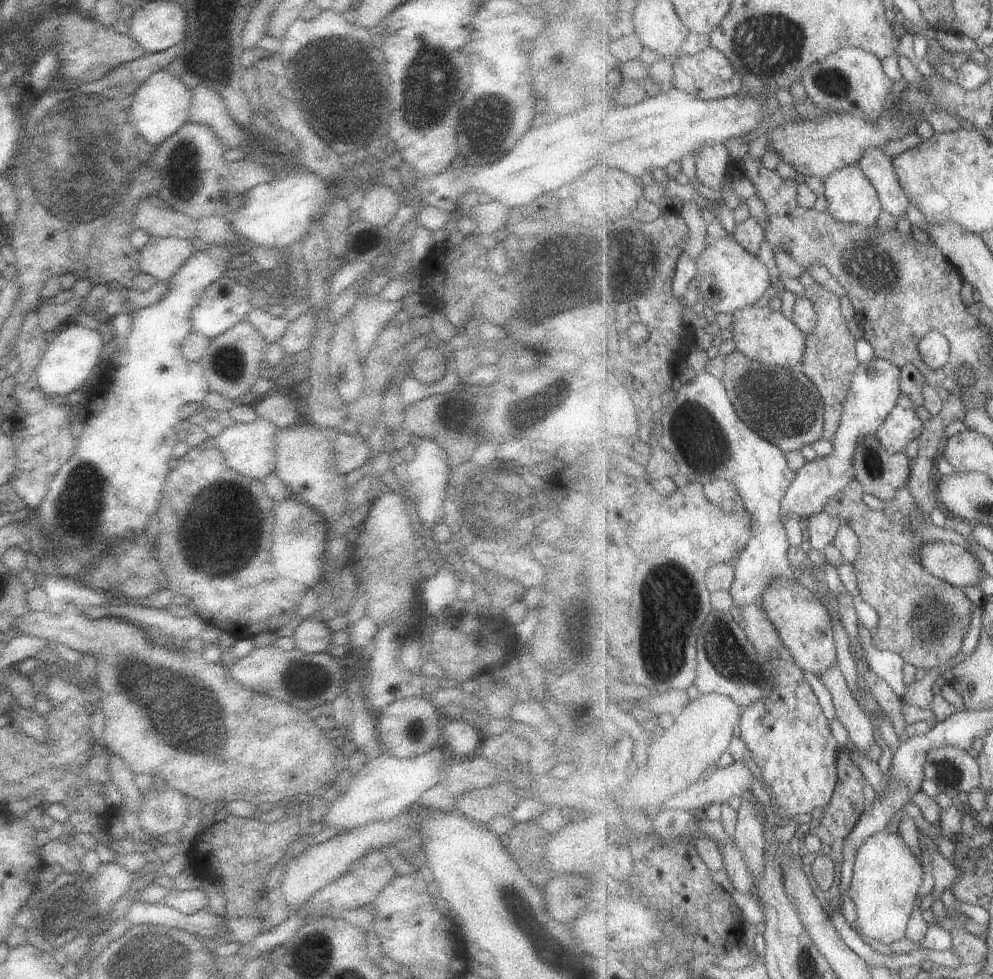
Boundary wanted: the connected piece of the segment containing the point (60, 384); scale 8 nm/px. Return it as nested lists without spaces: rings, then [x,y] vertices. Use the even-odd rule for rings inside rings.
[[[70,321],[62,330],[57,332],[55,338],[46,345],[36,371],[36,384],[43,395],[55,397],[75,397],[75,392],[83,388],[83,382],[89,376],[97,374],[99,366],[107,352],[108,346],[100,338],[97,330],[89,330]]]

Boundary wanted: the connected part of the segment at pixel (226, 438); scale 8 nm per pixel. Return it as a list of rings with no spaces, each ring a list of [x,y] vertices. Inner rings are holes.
[[[258,418],[251,423],[232,423],[229,426],[220,425],[218,431],[212,433],[210,443],[221,452],[230,470],[252,480],[262,480],[270,474],[276,464],[274,438],[277,428],[267,420]]]

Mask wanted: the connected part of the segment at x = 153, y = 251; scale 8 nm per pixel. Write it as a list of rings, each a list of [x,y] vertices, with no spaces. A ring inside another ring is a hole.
[[[152,237],[138,253],[140,272],[157,281],[171,281],[196,249],[192,244],[178,237]]]

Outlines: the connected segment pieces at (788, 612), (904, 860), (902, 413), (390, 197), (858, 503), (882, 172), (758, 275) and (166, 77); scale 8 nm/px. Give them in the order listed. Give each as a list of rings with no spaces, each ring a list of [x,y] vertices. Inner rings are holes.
[[[797,580],[776,581],[764,593],[762,606],[775,624],[783,646],[789,651],[794,664],[804,672],[813,673],[819,678],[837,665],[837,646],[830,612],[811,590],[803,587]]]
[[[883,830],[870,837],[858,850],[854,876],[848,890],[857,914],[857,920],[851,926],[861,936],[861,940],[885,950],[893,942],[905,939],[915,904],[919,901],[917,894],[921,884],[923,884],[923,864],[899,833],[891,834]]]
[[[897,406],[876,436],[888,452],[904,453],[914,439],[922,436],[923,430],[924,422],[915,408]]]
[[[379,184],[364,196],[357,217],[370,226],[385,227],[389,226],[391,220],[395,220],[399,207],[395,190]]]
[[[855,478],[851,485],[828,502],[824,511],[833,517],[842,519],[860,539],[859,557],[853,563],[853,567],[857,572],[858,588],[862,600],[875,608],[880,617],[878,628],[871,632],[875,646],[880,650],[895,652],[915,668],[929,672],[947,664],[961,650],[963,638],[971,626],[971,614],[975,606],[971,600],[967,600],[961,587],[933,576],[916,559],[918,551],[933,540],[921,540],[911,528],[911,519],[895,521],[884,510],[869,508],[863,502],[863,493],[865,493],[864,487]]]
[[[874,147],[866,151],[866,154],[861,158],[861,161],[858,164],[865,174],[865,177],[871,182],[871,185],[878,193],[882,211],[891,214],[895,218],[899,218],[899,216],[907,216],[907,208],[909,208],[910,201],[897,179],[892,160],[893,159],[889,158],[889,156],[883,154],[881,147]]]
[[[734,237],[709,239],[706,242],[705,252],[699,256],[699,260],[701,260],[699,264],[701,290],[707,294],[705,298],[709,300],[709,304],[717,308],[714,312],[735,314],[739,309],[755,304],[765,292],[773,290],[767,266],[754,258]],[[711,292],[715,292],[717,296],[711,296]]]
[[[162,69],[151,74],[135,92],[130,103],[130,122],[134,125],[139,137],[156,148],[177,132],[185,122],[188,122],[191,102],[191,91],[181,83],[175,74]]]

